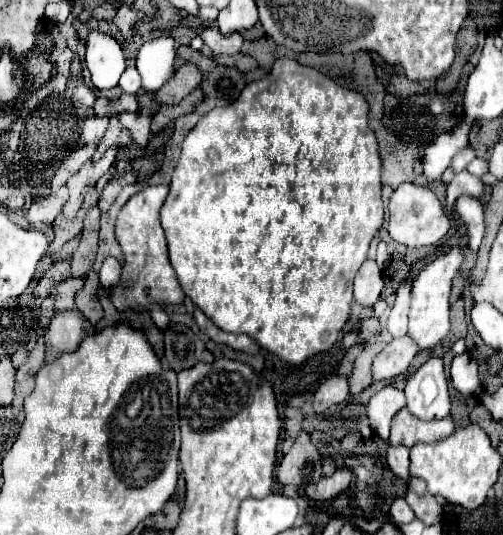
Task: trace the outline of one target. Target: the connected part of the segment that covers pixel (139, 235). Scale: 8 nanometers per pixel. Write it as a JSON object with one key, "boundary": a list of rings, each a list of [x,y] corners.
{"boundary":[[[155,185],[147,187],[139,193],[135,193],[121,209],[117,217],[117,239],[121,243],[123,255],[125,255],[125,265],[121,273],[121,281],[111,289],[111,301],[113,305],[123,311],[127,307],[139,311],[139,309],[149,309],[149,303],[155,301],[161,307],[165,303],[181,303],[185,299],[183,289],[179,287],[177,275],[169,263],[167,255],[167,241],[163,227],[159,223],[159,209],[165,203],[165,197],[169,193],[167,185]]]}

